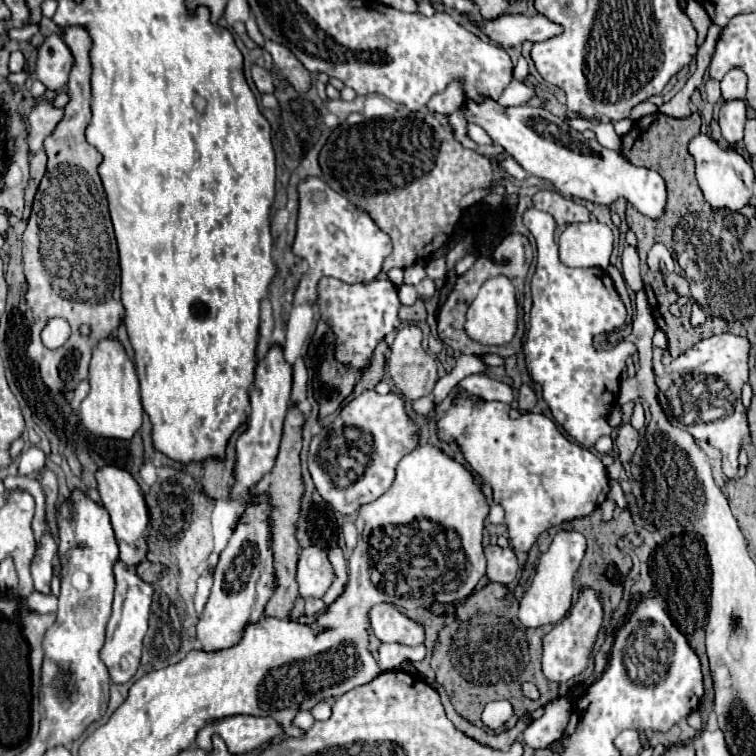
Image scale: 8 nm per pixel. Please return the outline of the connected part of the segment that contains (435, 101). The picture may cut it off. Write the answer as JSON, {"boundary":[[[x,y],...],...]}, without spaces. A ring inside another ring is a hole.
{"boundary":[[[451,81],[447,89],[439,95],[435,95],[429,103],[427,109],[431,113],[453,113],[465,103],[465,93],[463,93],[463,81]]]}

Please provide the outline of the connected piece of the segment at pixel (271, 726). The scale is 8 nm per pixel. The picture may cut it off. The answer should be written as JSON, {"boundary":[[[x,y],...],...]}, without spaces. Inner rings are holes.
{"boundary":[[[235,715],[205,725],[197,735],[197,747],[211,751],[211,735],[215,733],[221,735],[231,753],[247,755],[271,739],[283,735],[283,729],[279,729],[279,723],[273,717]]]}

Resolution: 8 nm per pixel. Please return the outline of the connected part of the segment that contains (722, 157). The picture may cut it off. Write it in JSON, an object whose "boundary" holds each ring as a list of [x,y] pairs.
{"boundary":[[[697,133],[691,139],[689,145],[689,153],[695,159],[695,167],[697,167],[697,183],[705,195],[705,201],[719,209],[719,207],[727,207],[733,211],[739,211],[743,205],[747,205],[751,201],[753,195],[753,169],[751,165],[743,159],[743,155],[739,155],[733,147],[721,147],[713,137],[705,135],[705,133]]]}

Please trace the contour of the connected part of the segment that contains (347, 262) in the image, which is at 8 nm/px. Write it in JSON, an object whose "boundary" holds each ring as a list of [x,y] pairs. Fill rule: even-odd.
{"boundary":[[[307,177],[299,181],[299,219],[293,253],[307,259],[309,271],[303,275],[295,291],[295,303],[313,301],[321,277],[335,277],[343,283],[373,281],[383,267],[385,257],[391,253],[391,239],[383,233],[369,215],[357,211],[343,195],[335,193],[325,181]]]}

